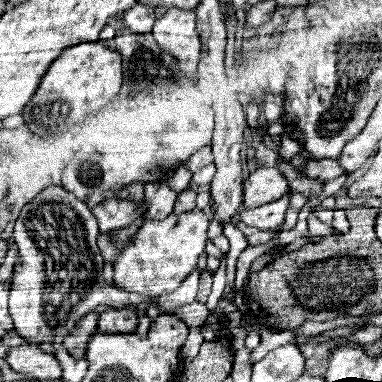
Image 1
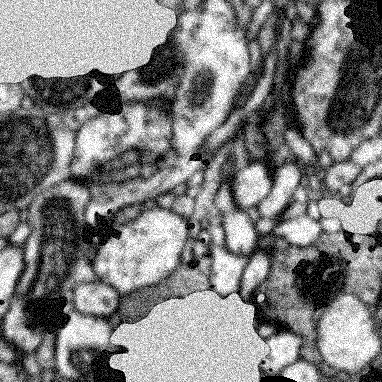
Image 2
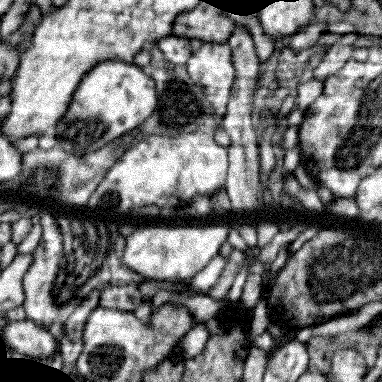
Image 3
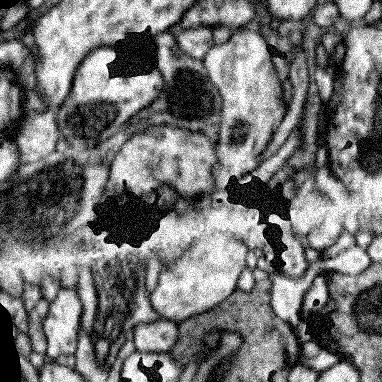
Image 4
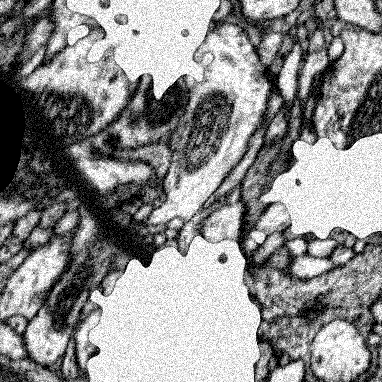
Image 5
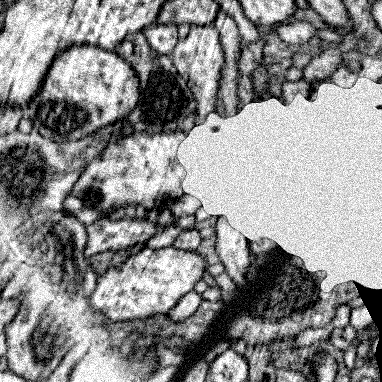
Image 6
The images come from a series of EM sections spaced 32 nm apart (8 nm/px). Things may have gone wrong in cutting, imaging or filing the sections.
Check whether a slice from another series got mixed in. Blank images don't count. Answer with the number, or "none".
none

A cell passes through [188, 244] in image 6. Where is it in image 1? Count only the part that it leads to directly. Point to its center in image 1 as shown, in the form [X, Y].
[188, 200]

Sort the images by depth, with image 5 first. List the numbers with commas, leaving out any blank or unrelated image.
5, 2, 4, 6, 3, 1

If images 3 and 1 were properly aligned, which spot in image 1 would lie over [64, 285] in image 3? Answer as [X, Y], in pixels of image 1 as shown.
[53, 307]

